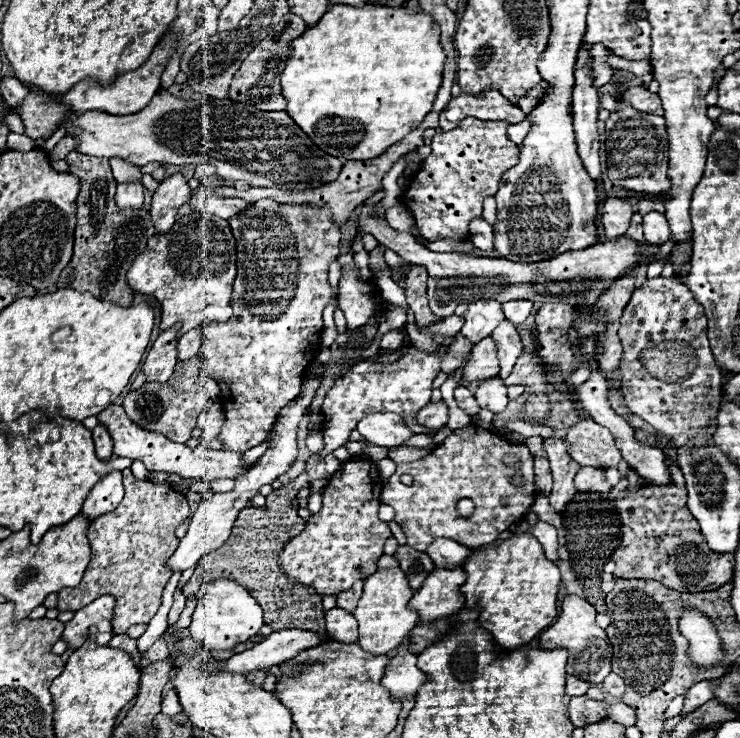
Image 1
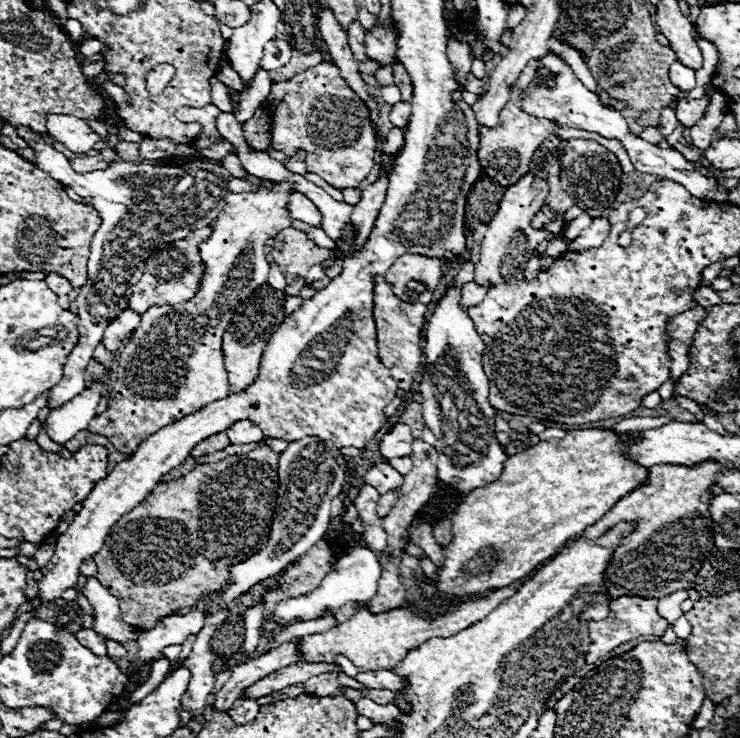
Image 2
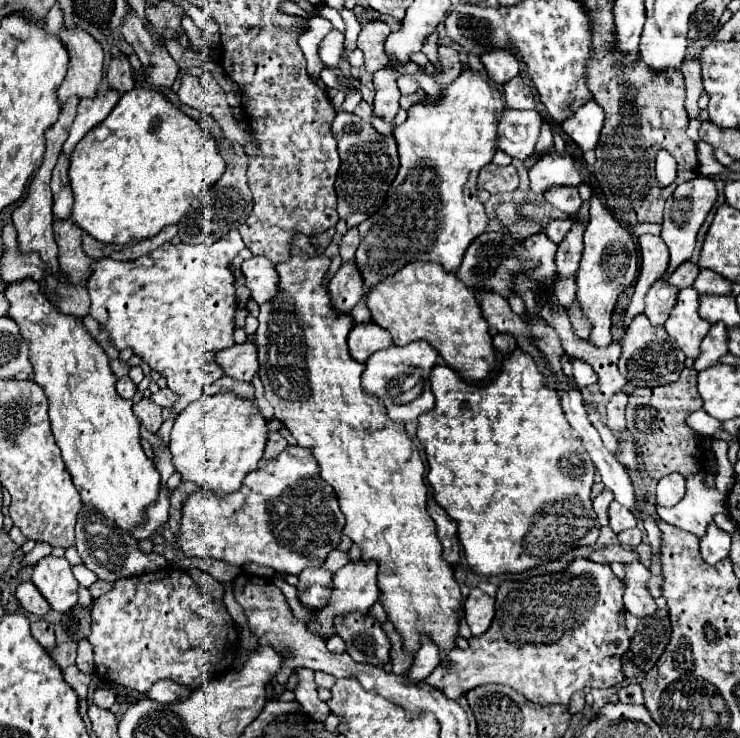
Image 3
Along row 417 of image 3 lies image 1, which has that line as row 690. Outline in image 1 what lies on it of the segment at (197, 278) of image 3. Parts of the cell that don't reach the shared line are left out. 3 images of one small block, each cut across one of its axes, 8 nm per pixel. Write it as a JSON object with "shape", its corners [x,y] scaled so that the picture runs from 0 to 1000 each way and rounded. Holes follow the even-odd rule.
{"shape":[[[230,935],[230,938],[222,943],[222,949],[219,949],[219,967],[235,970],[235,967],[243,967],[243,965],[246,965],[246,957],[243,957],[243,951],[241,951],[241,938],[238,938],[238,935]]]}

